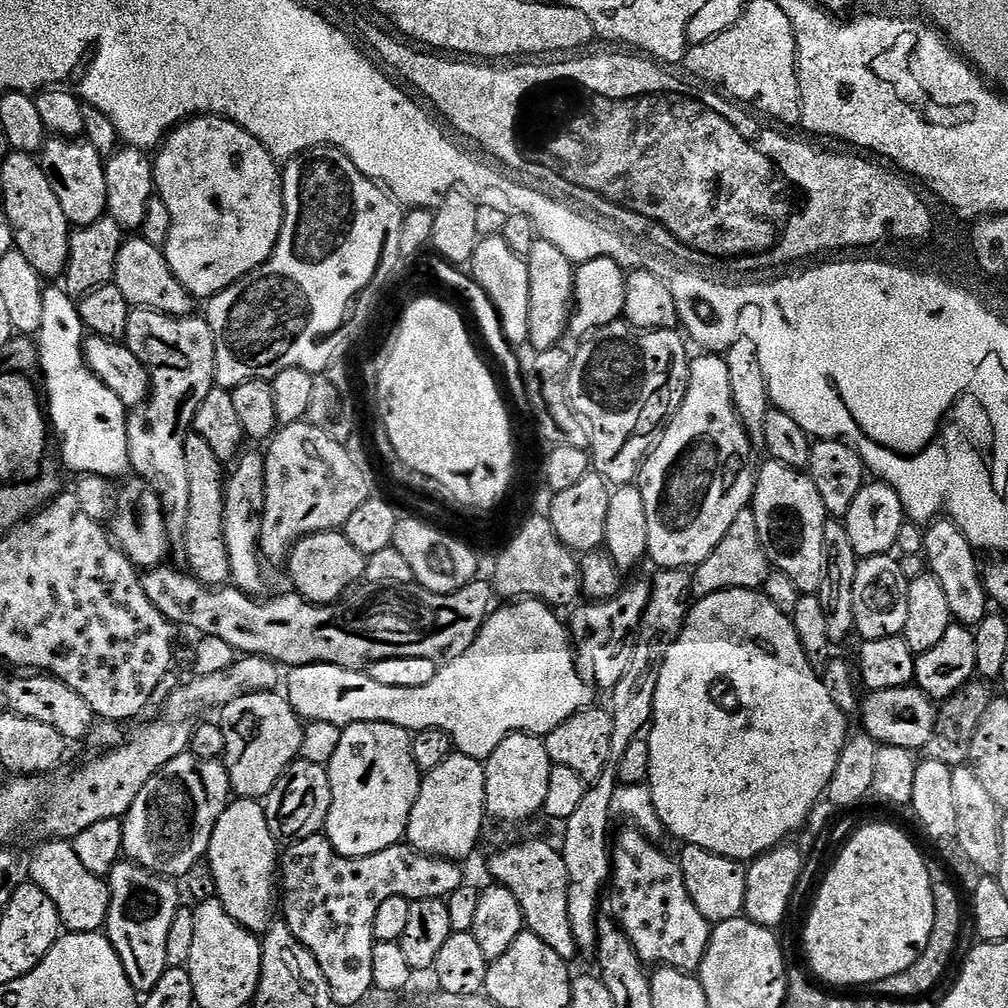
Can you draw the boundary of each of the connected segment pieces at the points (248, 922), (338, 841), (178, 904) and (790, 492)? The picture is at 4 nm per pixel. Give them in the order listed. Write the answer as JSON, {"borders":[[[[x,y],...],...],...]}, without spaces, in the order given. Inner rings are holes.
{"borders":[[[[236,798],[229,803],[214,826],[206,859],[214,870],[216,896],[226,914],[246,930],[267,932],[274,923],[272,888],[274,892],[278,884],[278,842],[270,834],[260,800]]],[[[358,722],[348,725],[341,731],[335,741],[337,744],[332,757],[326,760],[332,791],[326,835],[338,854],[343,856],[378,854],[378,850],[386,850],[405,839],[410,810],[414,810],[414,802],[418,798],[422,779],[420,767],[414,762],[412,737],[413,733],[386,722]],[[359,784],[365,784],[368,792],[352,792]],[[384,784],[396,792],[384,792]]],[[[116,863],[106,877],[110,894],[109,912],[112,914],[112,925],[106,928],[106,938],[114,946],[132,989],[137,994],[147,994],[162,978],[160,968],[165,971],[169,968],[166,962],[166,937],[170,935],[170,926],[174,923],[172,912],[178,914],[182,907],[182,892],[180,888],[172,892],[178,886],[175,879],[170,878],[164,884],[169,877],[152,880],[153,872],[144,876],[147,870],[141,868],[136,872],[138,868],[133,863],[128,868],[121,868]]],[[[771,458],[759,465],[756,474],[756,493],[750,505],[754,514],[754,522],[758,522],[758,534],[762,538],[762,546],[768,555],[769,565],[776,568],[797,588],[800,594],[819,593],[824,581],[824,571],[828,565],[828,554],[824,550],[824,528],[830,519],[826,506],[822,506],[822,497],[818,494],[818,486],[808,477],[807,471],[791,468]]]]}

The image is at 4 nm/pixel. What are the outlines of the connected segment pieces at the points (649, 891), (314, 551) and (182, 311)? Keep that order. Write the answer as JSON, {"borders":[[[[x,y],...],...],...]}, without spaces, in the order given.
{"borders":[[[[631,826],[625,829],[617,840],[615,837],[610,852],[611,915],[644,966],[654,964],[695,973],[708,948],[709,917],[701,914],[686,890],[679,863],[659,852],[657,845],[640,831]]],[[[343,531],[315,532],[312,536],[303,536],[297,540],[296,545],[286,557],[288,576],[297,593],[311,604],[334,604],[341,596],[345,595],[357,582],[365,579],[366,558],[357,550],[343,534]]],[[[125,239],[118,250],[114,285],[122,292],[133,309],[147,308],[149,312],[161,312],[163,316],[190,316],[197,311],[197,297],[191,296],[178,282],[174,270],[170,270],[163,251],[148,240]]]]}

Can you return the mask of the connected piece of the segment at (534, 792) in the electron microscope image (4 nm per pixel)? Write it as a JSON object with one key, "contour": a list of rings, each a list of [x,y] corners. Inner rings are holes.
{"contour":[[[522,732],[506,737],[484,764],[487,815],[496,820],[528,820],[535,812],[539,813],[546,802],[546,786],[552,767],[552,759],[546,754],[541,737]]]}

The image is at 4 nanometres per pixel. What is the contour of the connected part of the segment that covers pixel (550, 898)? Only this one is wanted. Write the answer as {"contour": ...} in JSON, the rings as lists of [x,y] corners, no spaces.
{"contour":[[[528,840],[525,844],[512,844],[492,856],[488,864],[491,879],[501,884],[514,898],[518,898],[518,906],[522,906],[524,923],[527,931],[533,932],[554,954],[564,960],[575,961],[578,956],[576,939],[570,930],[570,914],[568,913],[568,875],[566,862],[559,847],[551,848],[544,840]]]}

